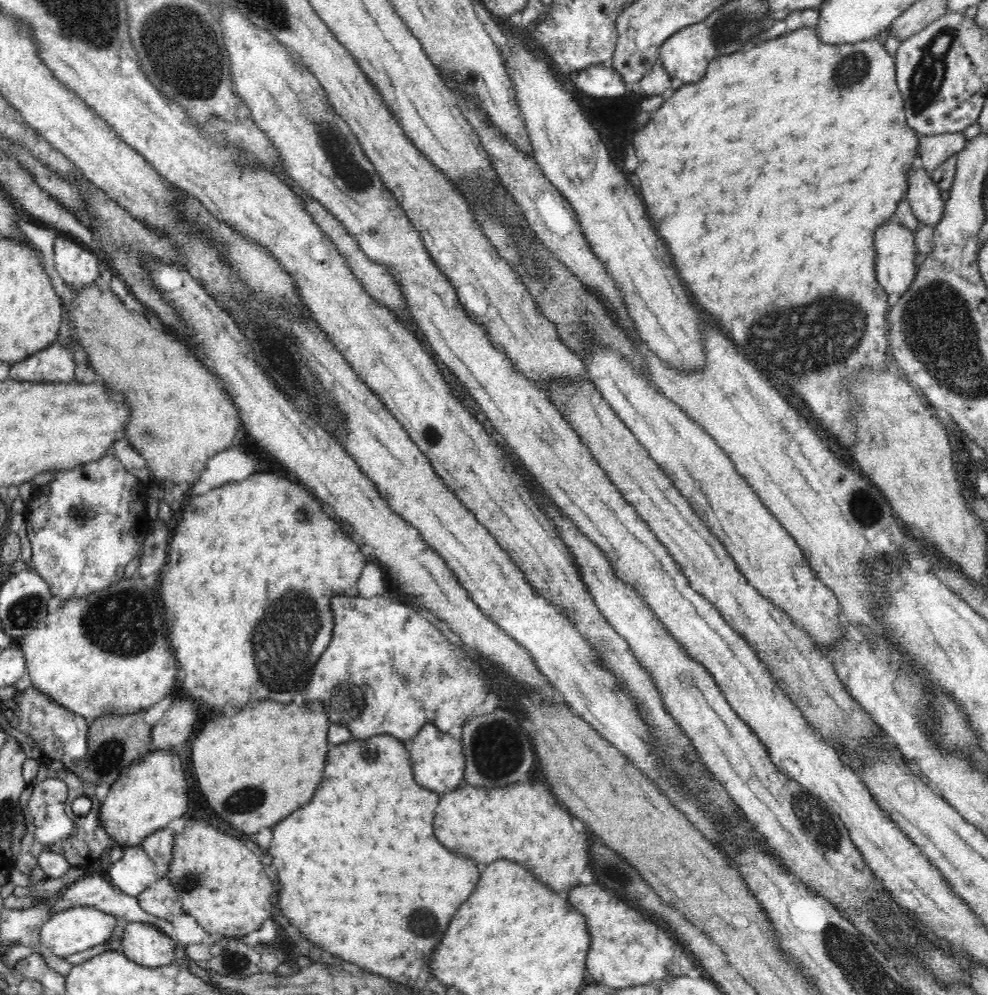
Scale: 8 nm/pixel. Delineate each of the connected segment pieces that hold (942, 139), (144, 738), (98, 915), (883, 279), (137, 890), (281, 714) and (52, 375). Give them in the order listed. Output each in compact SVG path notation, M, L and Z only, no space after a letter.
M963 131L921 136L919 160L924 170L930 173L966 146L966 134Z
M136 711L130 714L109 714L90 720L90 728L87 732L88 758L75 767L76 775L96 786L102 780L111 785L119 777L123 768L143 757L153 748L153 726L147 724L144 718L146 718L146 711Z
M73 906L55 912L42 926L40 944L52 954L66 958L76 952L84 952L96 944L106 942L116 930L116 918L95 906Z
M895 220L880 226L876 232L876 274L886 294L904 296L918 274L918 247L914 233Z
M141 845L124 847L121 859L111 864L105 874L114 886L135 897L158 880L155 862Z
M274 700L250 702L234 716L222 716L208 722L191 747L192 764L202 794L236 830L256 834L264 826L274 826L300 806L308 804L316 786L322 782L328 758L328 730L330 718L322 702L310 702L304 706L296 706L294 702L280 704Z
M55 341L49 348L14 363L10 367L9 378L37 383L66 382L74 380L74 368L72 352Z

